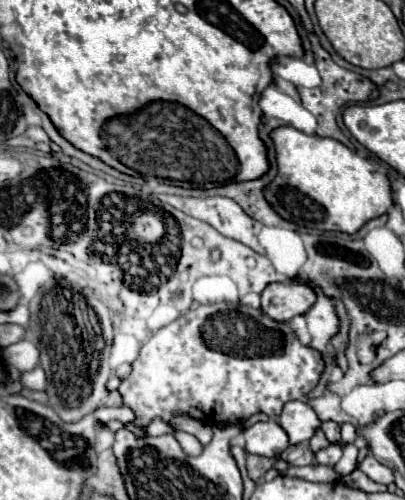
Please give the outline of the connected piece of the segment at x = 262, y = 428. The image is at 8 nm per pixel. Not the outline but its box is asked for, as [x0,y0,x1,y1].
[244,421,288,457]

